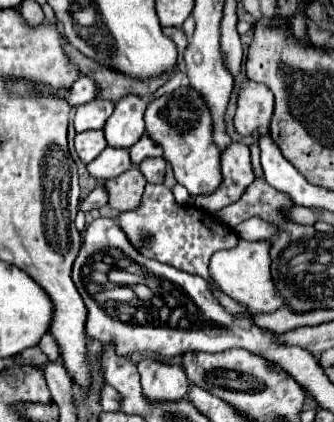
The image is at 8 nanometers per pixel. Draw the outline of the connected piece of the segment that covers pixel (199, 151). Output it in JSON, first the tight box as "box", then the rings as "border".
{"box":[144,88,222,196],"border":[[[178,88],[172,96],[152,100],[144,112],[146,134],[162,146],[164,158],[170,162],[178,184],[192,196],[210,194],[222,182],[220,152],[212,142],[212,118],[204,100],[192,88]]]}

